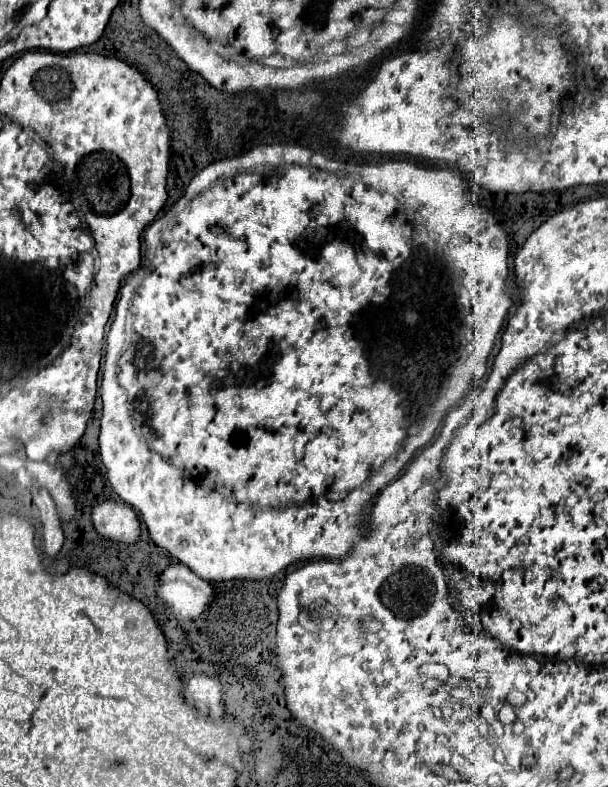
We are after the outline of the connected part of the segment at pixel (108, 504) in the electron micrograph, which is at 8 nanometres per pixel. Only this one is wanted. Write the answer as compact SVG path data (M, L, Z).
M113 500L99 502L93 506L93 524L95 530L111 542L119 544L135 544L141 536L141 524L135 512L127 504L117 504Z

